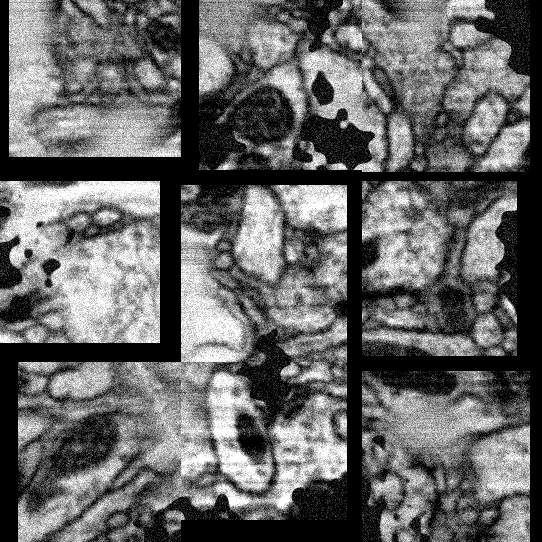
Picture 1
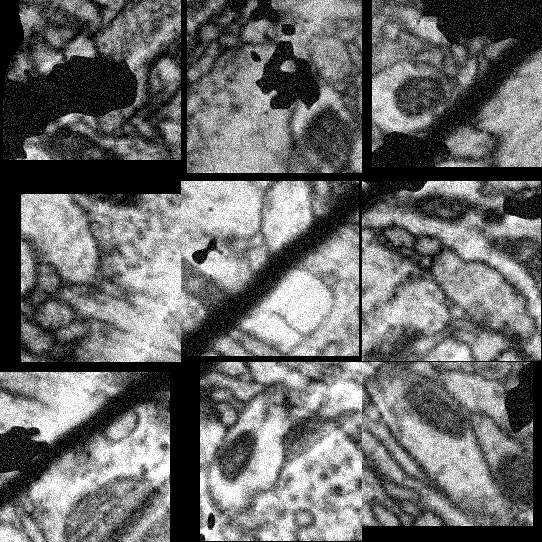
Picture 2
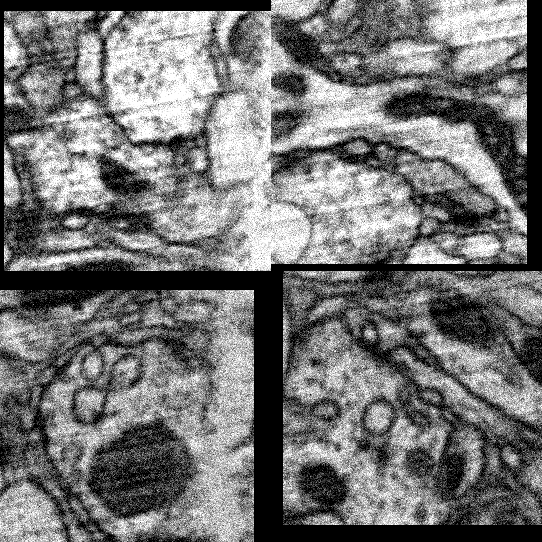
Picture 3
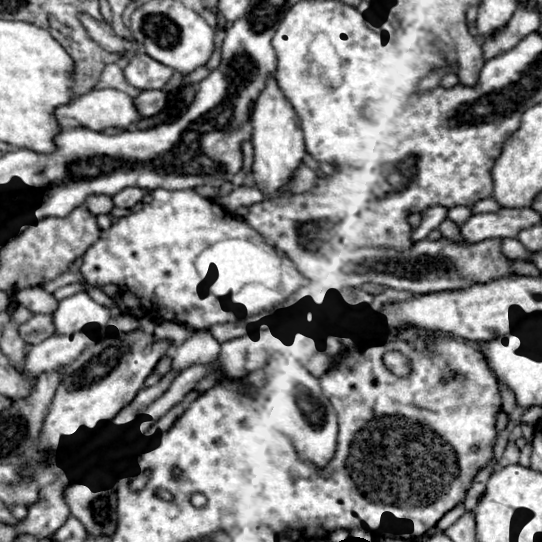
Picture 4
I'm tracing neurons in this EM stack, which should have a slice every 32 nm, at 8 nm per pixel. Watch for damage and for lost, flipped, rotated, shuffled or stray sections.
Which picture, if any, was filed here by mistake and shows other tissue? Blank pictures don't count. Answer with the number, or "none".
none

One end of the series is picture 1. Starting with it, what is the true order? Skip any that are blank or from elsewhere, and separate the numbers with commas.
1, 3, 2, 4

